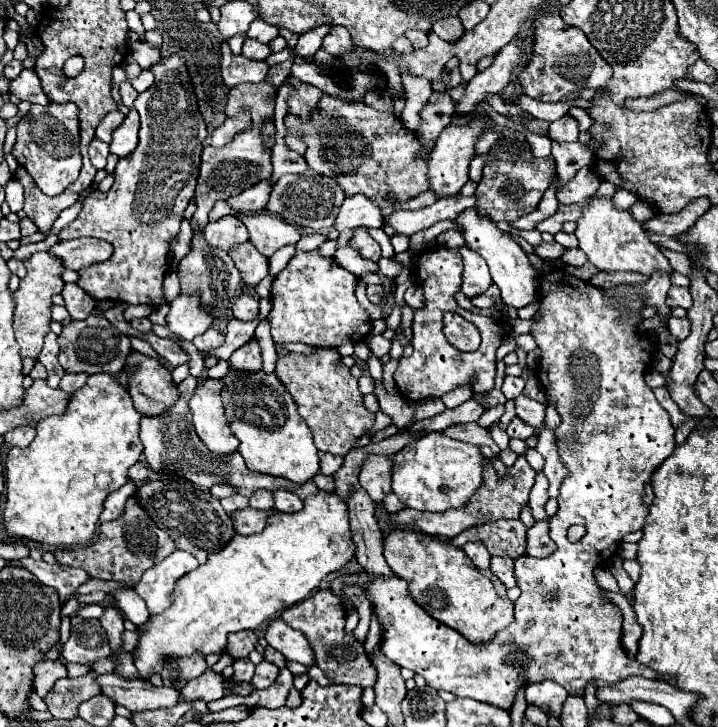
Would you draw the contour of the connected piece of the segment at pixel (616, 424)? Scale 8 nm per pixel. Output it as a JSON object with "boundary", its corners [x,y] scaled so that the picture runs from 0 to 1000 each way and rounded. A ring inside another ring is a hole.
{"boundary":[[[773,369],[753,380],[751,393],[751,426],[742,435],[745,446],[740,451],[740,462],[753,481],[748,520],[759,534],[762,553],[770,556],[781,572],[781,583],[770,594],[776,602],[781,635],[787,635],[792,652],[779,671],[779,704],[765,715],[765,737],[776,748],[776,757],[756,770],[734,765],[717,770],[717,795],[720,806],[726,809],[726,820],[717,825],[714,856],[698,867],[698,872],[689,872],[681,883],[656,886],[631,864],[609,856],[586,834],[581,834],[567,814],[564,798],[556,792],[519,795],[511,790],[489,790],[469,795],[461,806],[461,812],[483,834],[483,842],[489,842],[492,834],[478,817],[478,801],[497,801],[506,806],[511,823],[519,831],[519,842],[536,861],[531,894],[542,908],[558,919],[570,919],[578,927],[586,927],[595,941],[609,949],[623,949],[634,957],[653,957],[662,963],[678,960],[678,966],[695,974],[712,974],[726,946],[731,946],[737,938],[756,938],[759,933],[779,938],[792,955],[809,957],[815,957],[815,944],[820,938],[829,938],[829,946],[837,946],[859,941],[873,930],[915,935],[909,922],[870,902],[862,883],[868,856],[865,839],[837,817],[826,790],[829,781],[840,779],[859,759],[870,735],[896,726],[904,707],[904,696],[896,691],[898,666],[907,660],[915,641],[921,641],[921,635],[940,619],[940,589],[932,580],[932,569],[926,569],[907,534],[898,528],[898,509],[907,503],[915,481],[909,468],[887,454],[898,440],[893,435],[893,426],[898,424],[898,418],[893,418],[893,399],[882,399],[879,391],[840,399],[792,377],[787,369]],[[798,721],[818,724],[818,735],[801,748],[790,743],[790,726]]]}

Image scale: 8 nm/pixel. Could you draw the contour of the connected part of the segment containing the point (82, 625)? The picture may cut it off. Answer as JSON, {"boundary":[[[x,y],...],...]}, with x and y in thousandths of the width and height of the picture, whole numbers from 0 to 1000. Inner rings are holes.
{"boundary":[[[99,847],[99,875],[88,886],[85,902],[93,911],[107,911],[107,913],[127,913],[138,905],[149,905],[152,886],[141,858],[135,853]]]}

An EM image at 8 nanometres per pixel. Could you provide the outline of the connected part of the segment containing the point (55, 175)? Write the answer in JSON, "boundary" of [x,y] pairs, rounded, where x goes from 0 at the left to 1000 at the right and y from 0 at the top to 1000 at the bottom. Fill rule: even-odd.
{"boundary":[[[65,143],[43,146],[40,157],[24,171],[24,195],[18,201],[18,215],[26,228],[32,228],[49,253],[65,270],[82,270],[99,250],[107,248],[113,234],[110,209],[110,162],[104,143]]]}

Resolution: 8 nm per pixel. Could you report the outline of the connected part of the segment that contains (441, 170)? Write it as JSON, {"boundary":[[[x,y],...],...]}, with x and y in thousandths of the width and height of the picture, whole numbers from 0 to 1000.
{"boundary":[[[664,160],[656,168],[650,168],[650,173],[636,173],[636,171],[625,171],[609,190],[609,198],[595,220],[595,245],[597,245],[597,261],[603,267],[609,267],[611,272],[625,272],[642,264],[645,253],[653,248],[653,223],[662,215],[662,193],[667,187],[667,182],[678,179],[678,160]]]}

